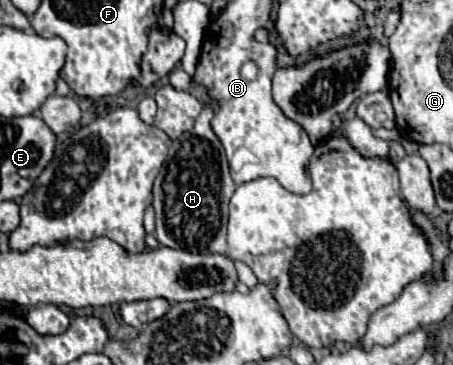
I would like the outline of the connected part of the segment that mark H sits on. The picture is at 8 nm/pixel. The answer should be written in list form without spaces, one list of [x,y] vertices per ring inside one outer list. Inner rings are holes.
[[[207,103],[201,115],[195,121],[193,133],[183,133],[179,141],[173,141],[169,147],[167,161],[163,163],[155,185],[153,185],[153,207],[157,213],[155,237],[161,245],[171,249],[183,249],[191,253],[227,253],[227,203],[235,191],[235,183],[229,175],[227,157],[223,153],[223,145],[211,129],[211,117],[215,115],[215,107]]]

